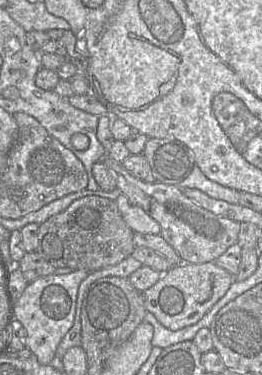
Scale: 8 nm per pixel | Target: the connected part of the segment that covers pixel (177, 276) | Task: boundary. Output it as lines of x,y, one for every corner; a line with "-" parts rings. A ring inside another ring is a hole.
214,262
172,266
156,284
143,292
145,308
157,321
171,331
196,324
221,299
234,281
228,271

